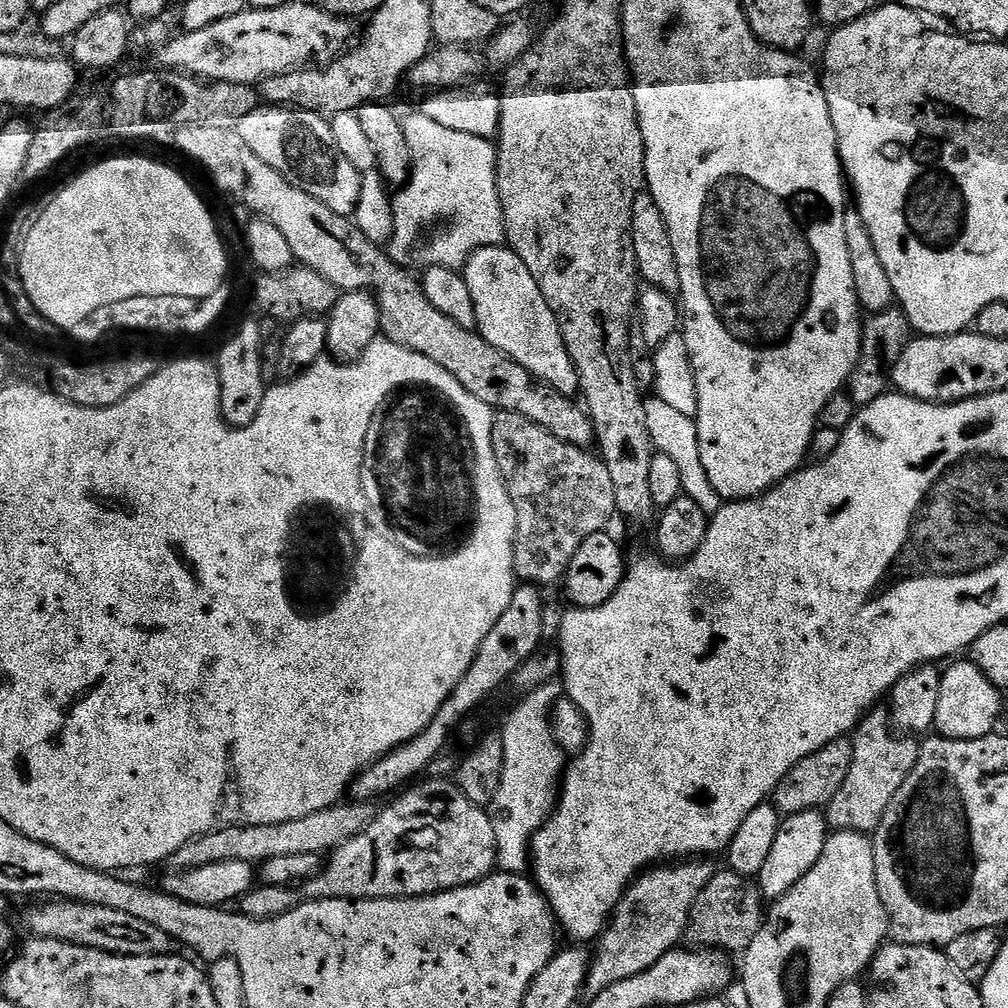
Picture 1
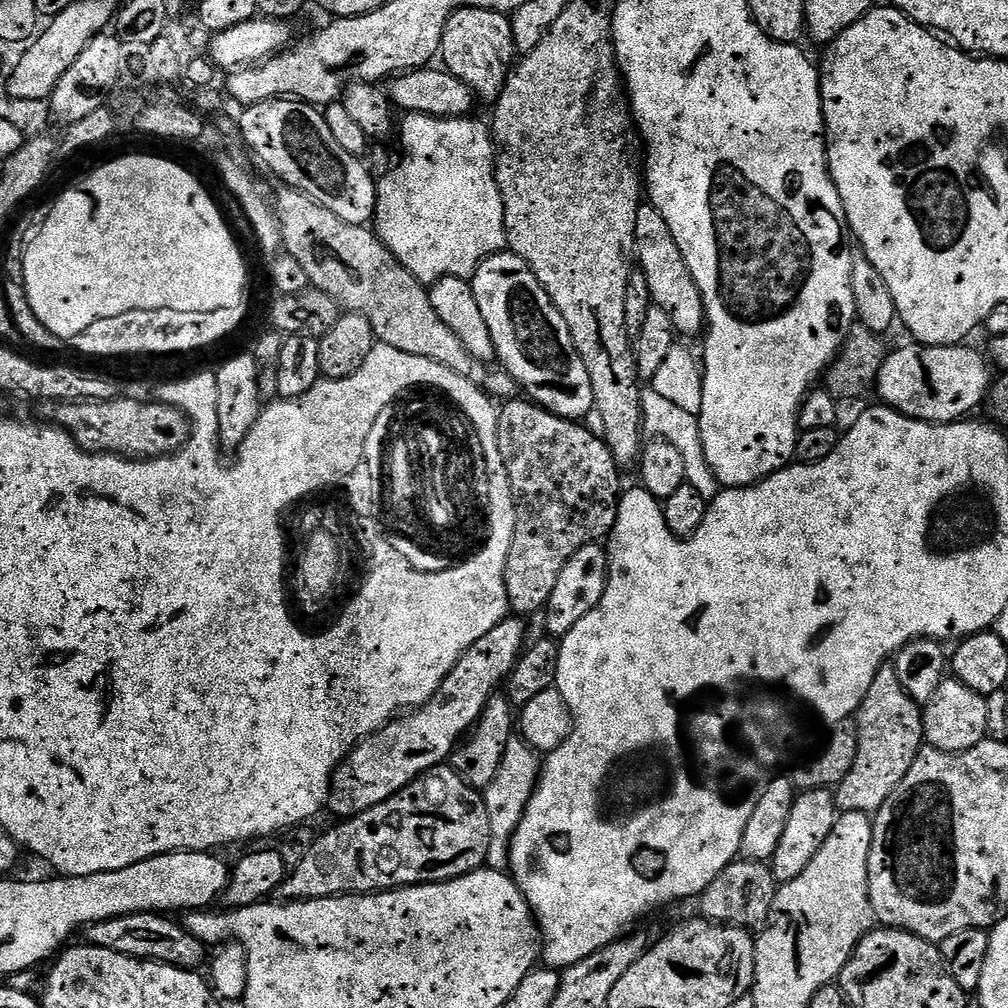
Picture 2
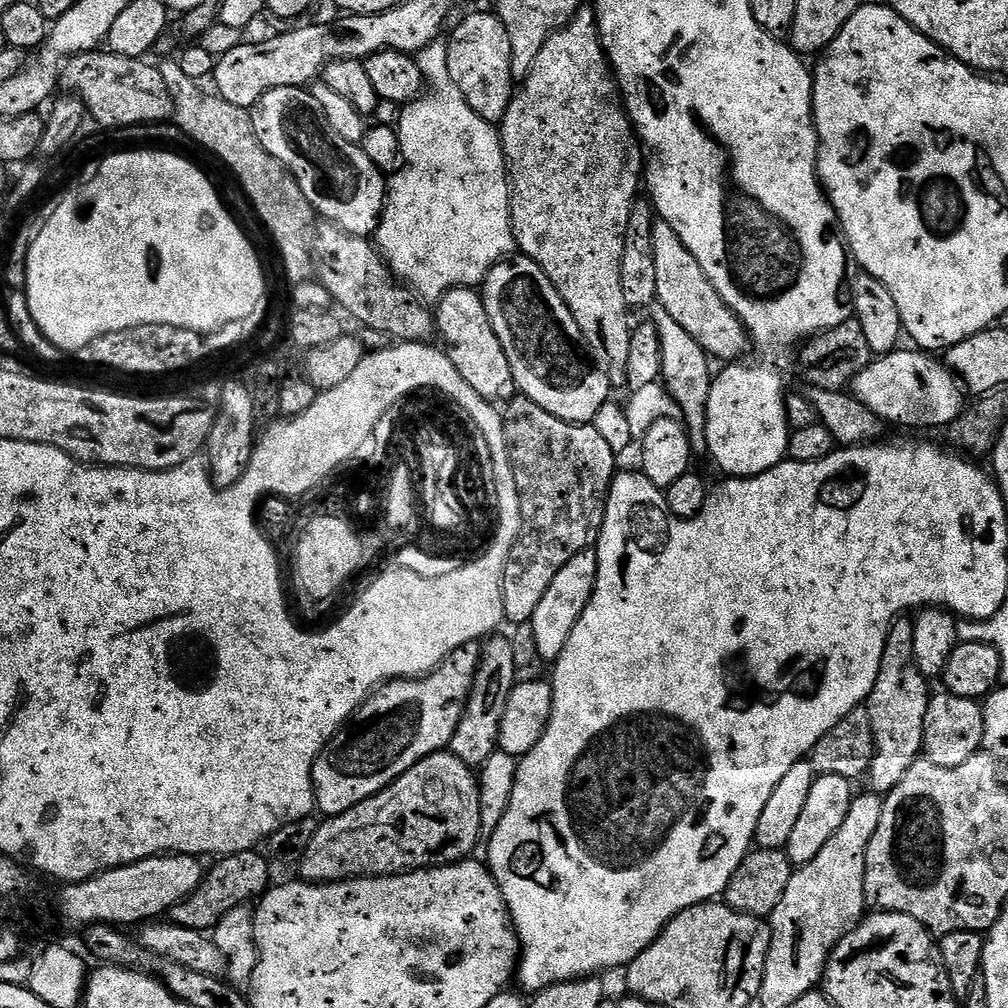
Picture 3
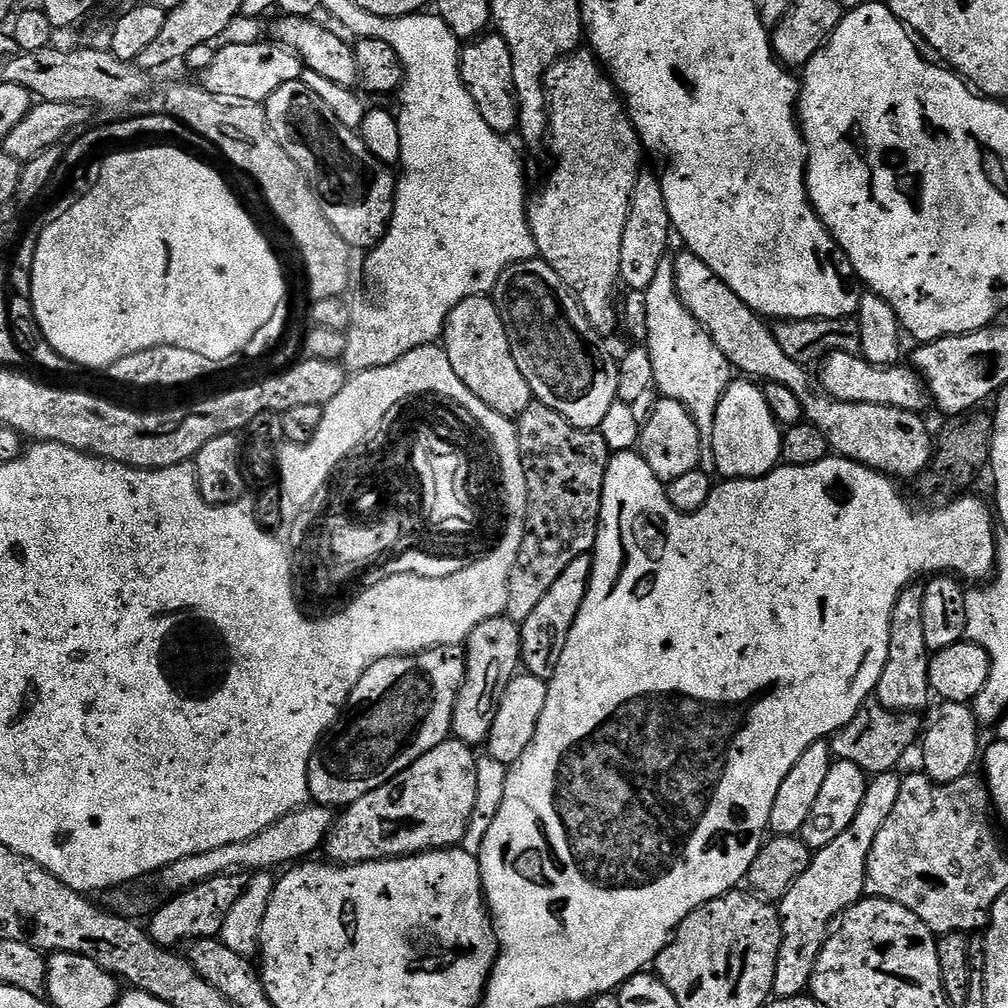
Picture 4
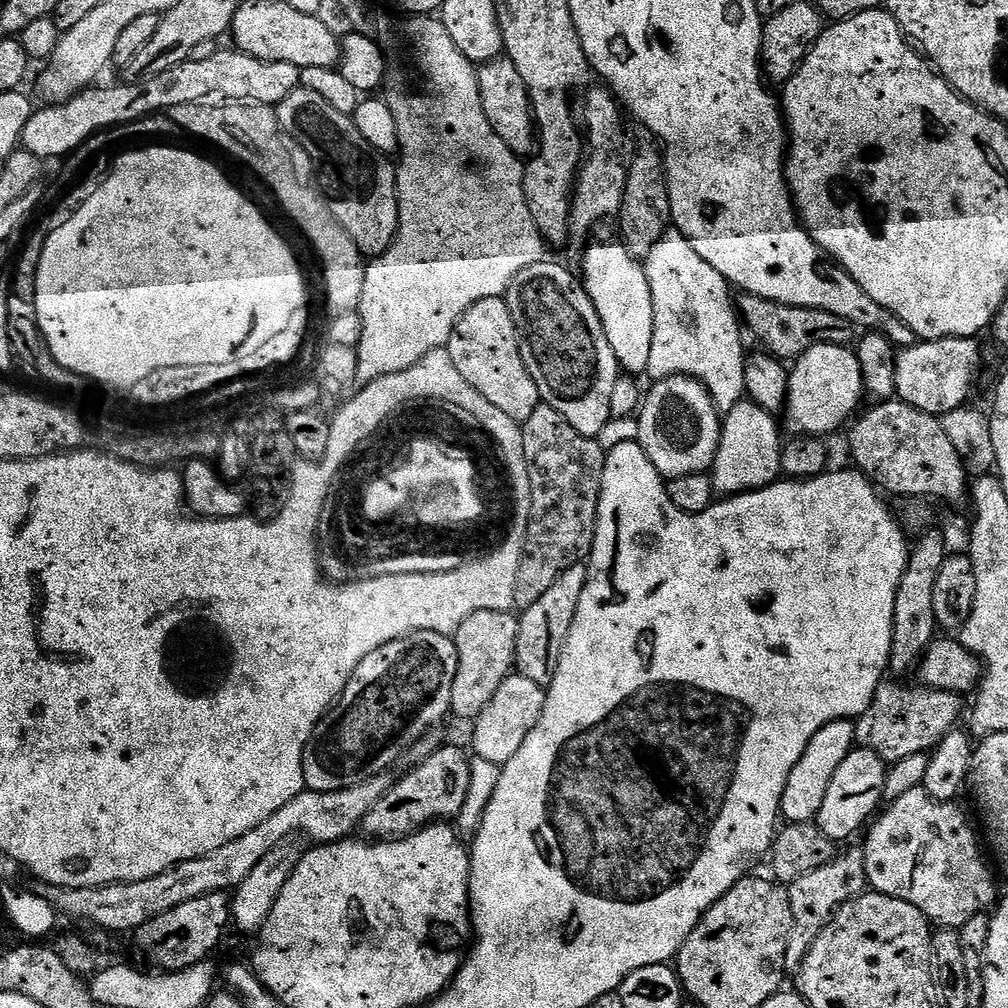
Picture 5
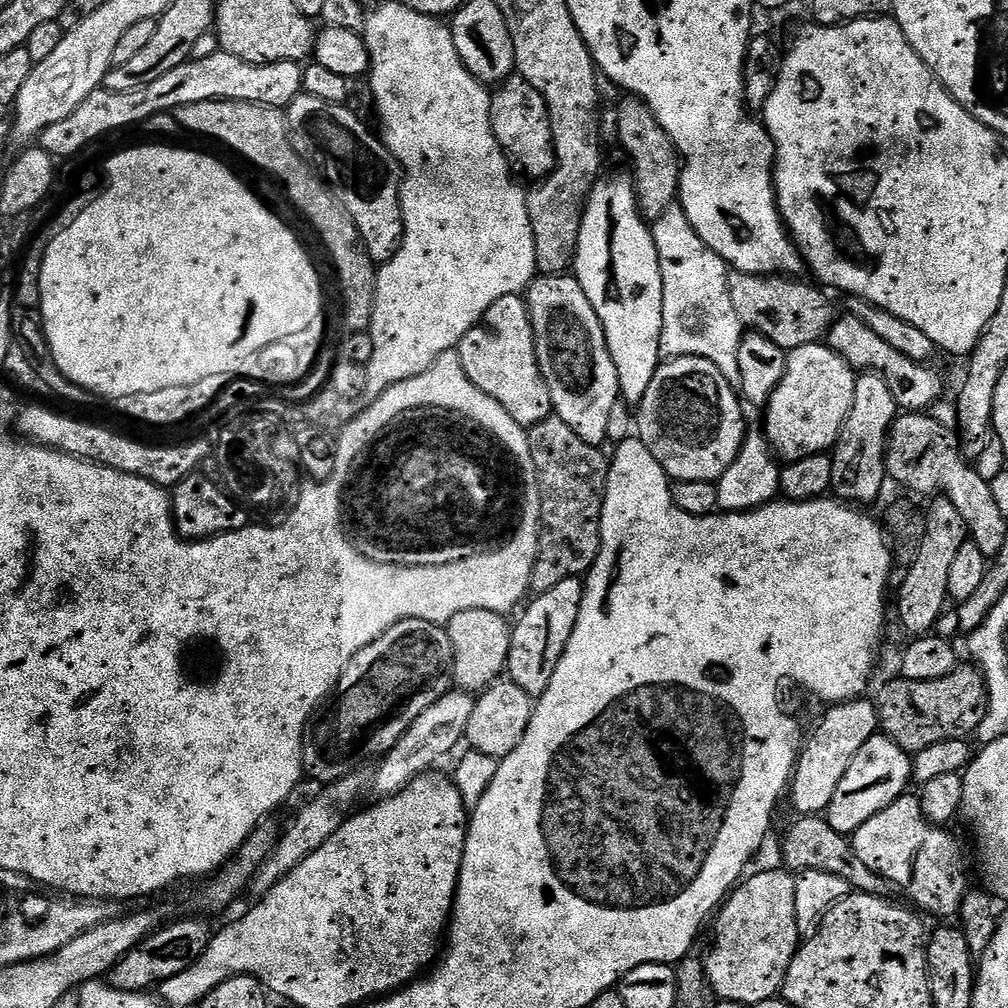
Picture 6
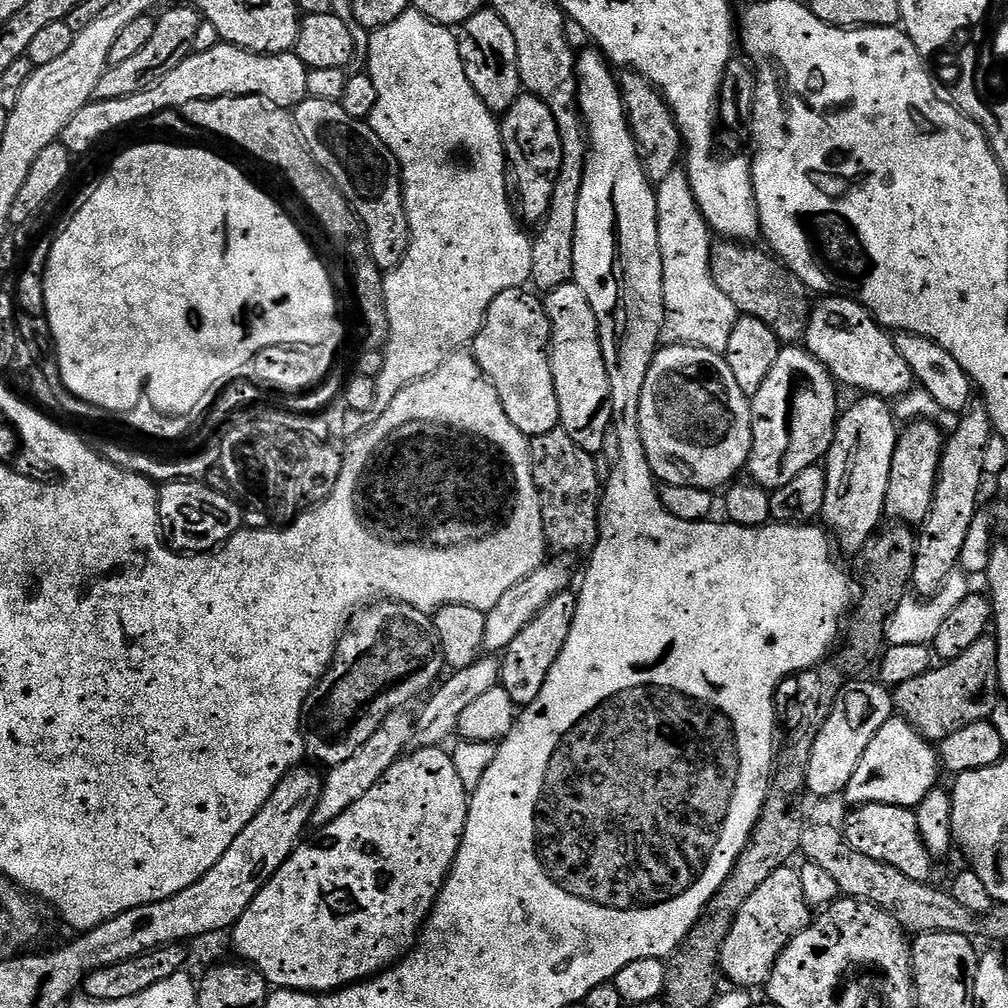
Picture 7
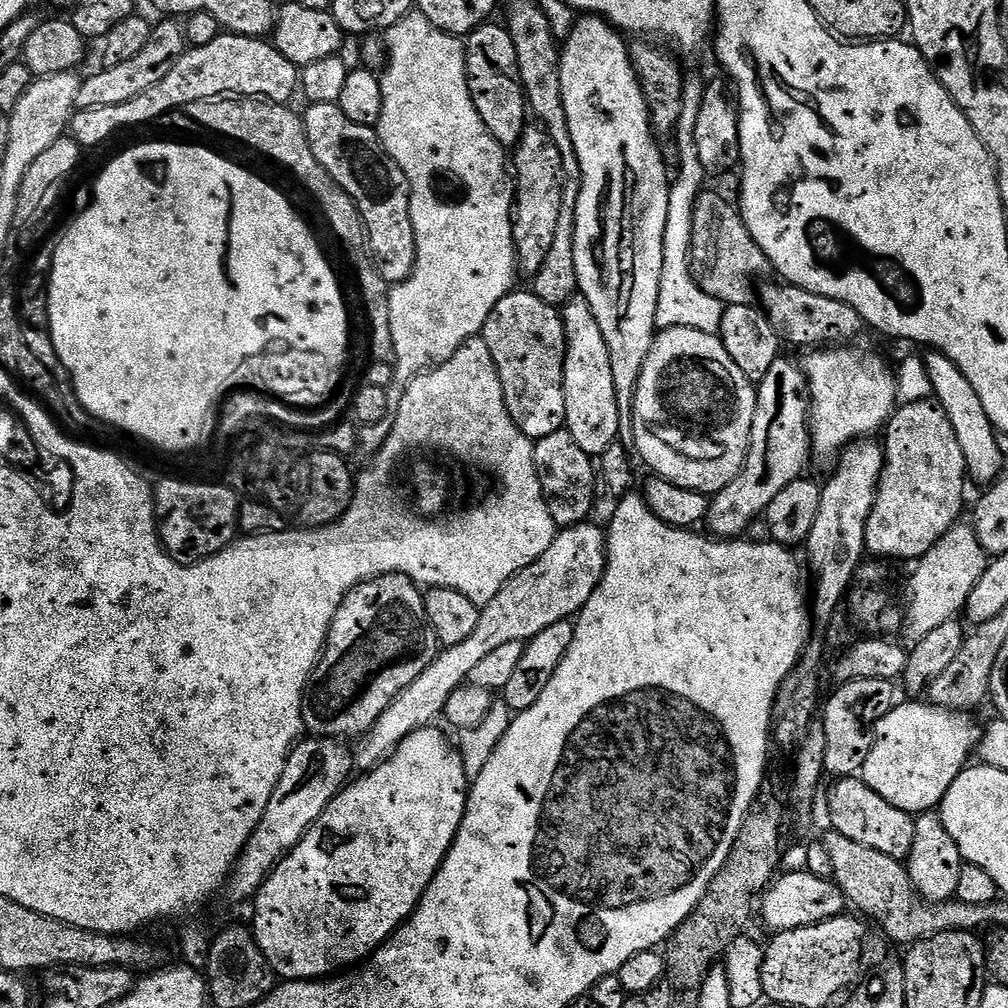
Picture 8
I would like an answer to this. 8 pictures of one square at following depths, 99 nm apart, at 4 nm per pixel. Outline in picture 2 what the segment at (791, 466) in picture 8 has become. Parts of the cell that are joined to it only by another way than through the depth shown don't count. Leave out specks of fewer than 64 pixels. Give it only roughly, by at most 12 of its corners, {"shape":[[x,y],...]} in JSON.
{"shape":[[964,344],[889,351],[875,391],[928,424],[955,424],[994,379]]}

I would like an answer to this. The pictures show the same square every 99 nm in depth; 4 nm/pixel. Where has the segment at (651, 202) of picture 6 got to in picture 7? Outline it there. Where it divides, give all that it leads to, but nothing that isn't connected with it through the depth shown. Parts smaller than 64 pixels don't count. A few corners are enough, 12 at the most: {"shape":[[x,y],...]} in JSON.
{"shape":[[644,75],[618,78],[628,126],[649,181],[681,159],[683,140],[664,95]]}

